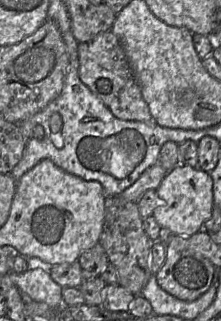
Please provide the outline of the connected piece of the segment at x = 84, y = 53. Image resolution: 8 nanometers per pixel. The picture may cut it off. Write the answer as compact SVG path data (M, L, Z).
M112 30L98 34L88 42L79 43L79 78L118 119L125 121L151 121L149 108L131 71L125 52Z

